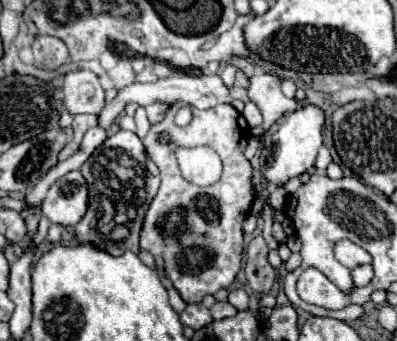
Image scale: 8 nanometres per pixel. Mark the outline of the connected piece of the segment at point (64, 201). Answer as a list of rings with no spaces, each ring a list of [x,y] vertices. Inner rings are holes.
[[[70,171],[60,177],[48,191],[42,213],[54,225],[76,225],[88,209],[88,189],[80,171]]]

